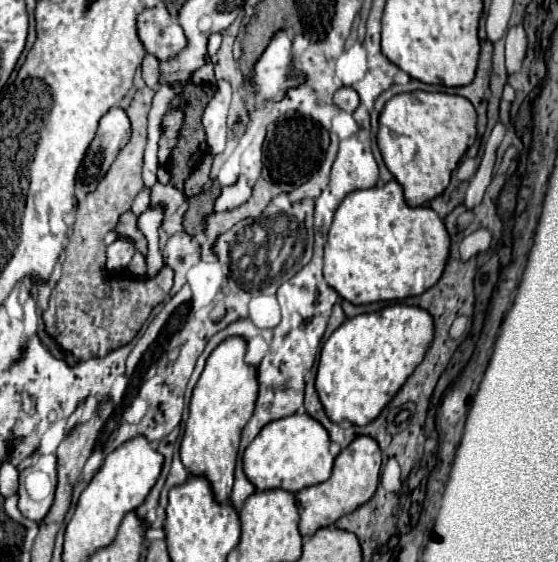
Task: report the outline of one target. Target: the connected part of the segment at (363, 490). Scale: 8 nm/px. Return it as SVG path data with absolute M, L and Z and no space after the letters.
M358 436L352 444L348 444L336 456L332 476L326 482L308 486L294 494L300 510L300 534L312 536L318 528L332 526L338 518L368 502L374 496L376 486L380 482L380 468L382 468L382 454L376 440L372 440L370 436Z

